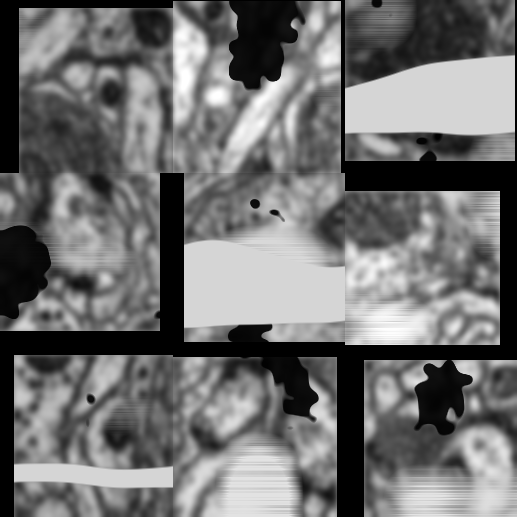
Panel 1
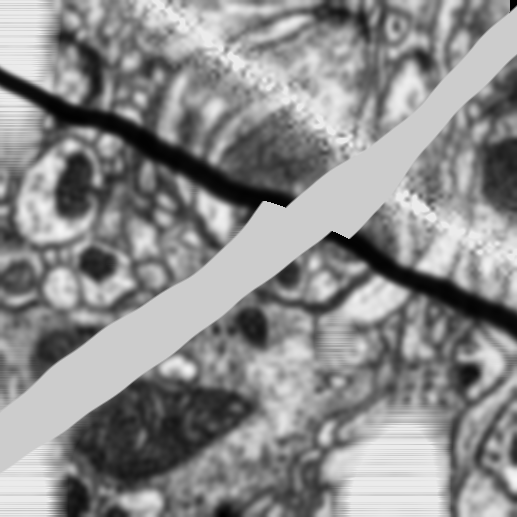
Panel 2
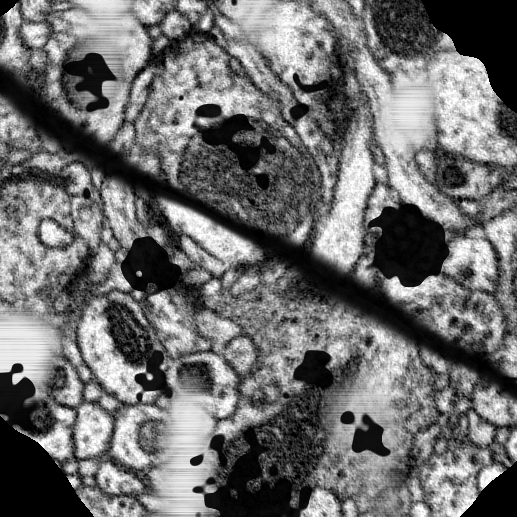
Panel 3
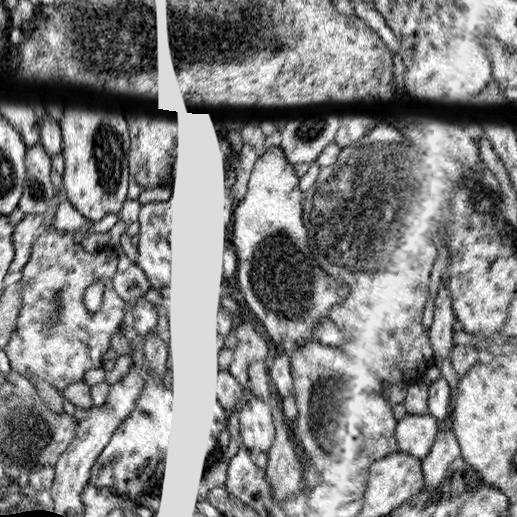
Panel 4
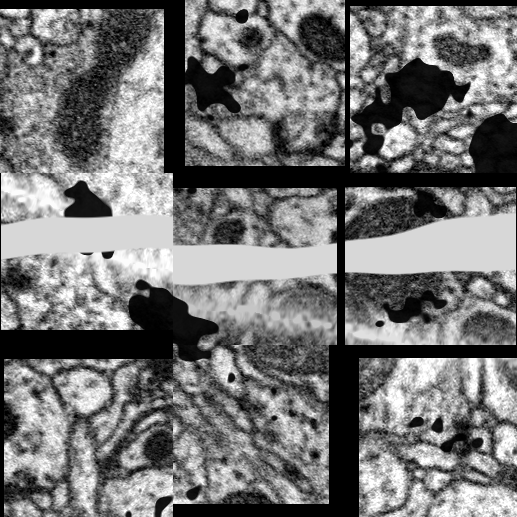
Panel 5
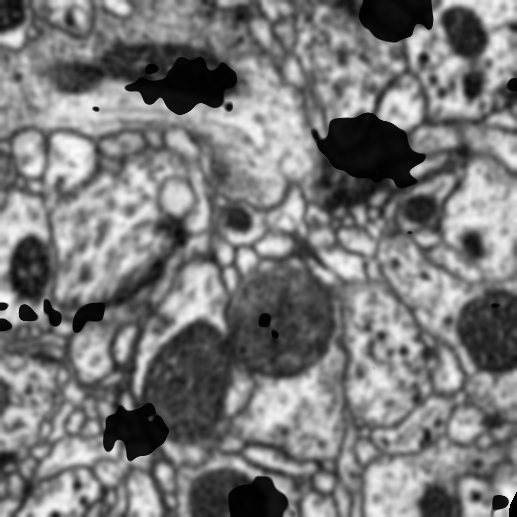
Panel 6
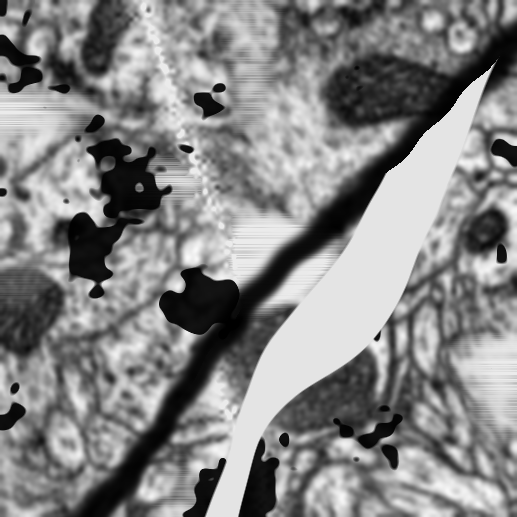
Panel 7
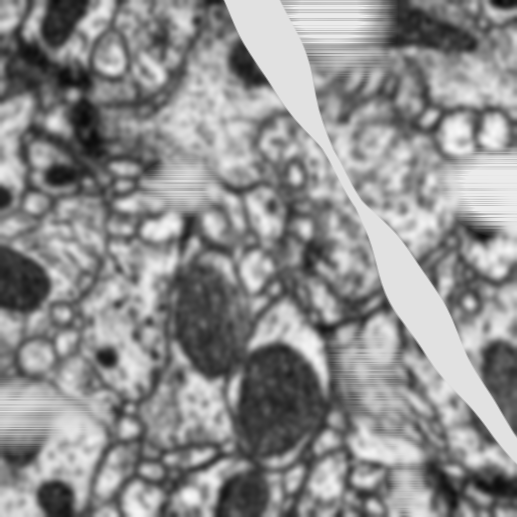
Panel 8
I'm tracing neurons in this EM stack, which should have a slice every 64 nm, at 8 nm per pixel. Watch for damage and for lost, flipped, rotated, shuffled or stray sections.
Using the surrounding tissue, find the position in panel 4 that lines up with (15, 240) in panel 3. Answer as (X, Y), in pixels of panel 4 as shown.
(66, 319)

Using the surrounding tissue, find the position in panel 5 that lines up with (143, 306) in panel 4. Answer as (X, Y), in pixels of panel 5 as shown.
(444, 132)

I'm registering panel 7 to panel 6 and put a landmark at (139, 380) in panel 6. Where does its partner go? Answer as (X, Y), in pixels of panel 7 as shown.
(379, 381)

